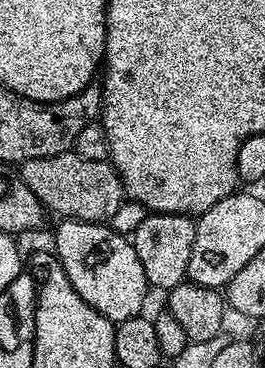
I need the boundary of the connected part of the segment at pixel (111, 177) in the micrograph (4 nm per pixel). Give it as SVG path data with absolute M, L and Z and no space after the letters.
M77 151L61 152L48 158L26 160L20 166L22 181L36 194L43 209L59 212L59 217L83 220L89 224L110 222L122 208L122 179L113 164L78 155Z

